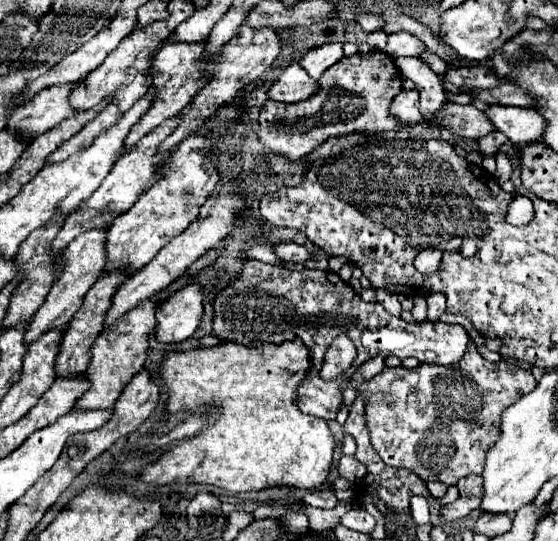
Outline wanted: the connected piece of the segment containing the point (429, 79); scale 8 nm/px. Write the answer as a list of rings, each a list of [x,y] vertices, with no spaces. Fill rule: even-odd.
[[[398,57],[394,59],[394,65],[400,69],[404,79],[410,79],[416,83],[416,89],[420,93],[420,113],[424,119],[432,117],[438,107],[444,103],[444,89],[440,85],[438,75],[428,67],[426,61],[420,57]]]

